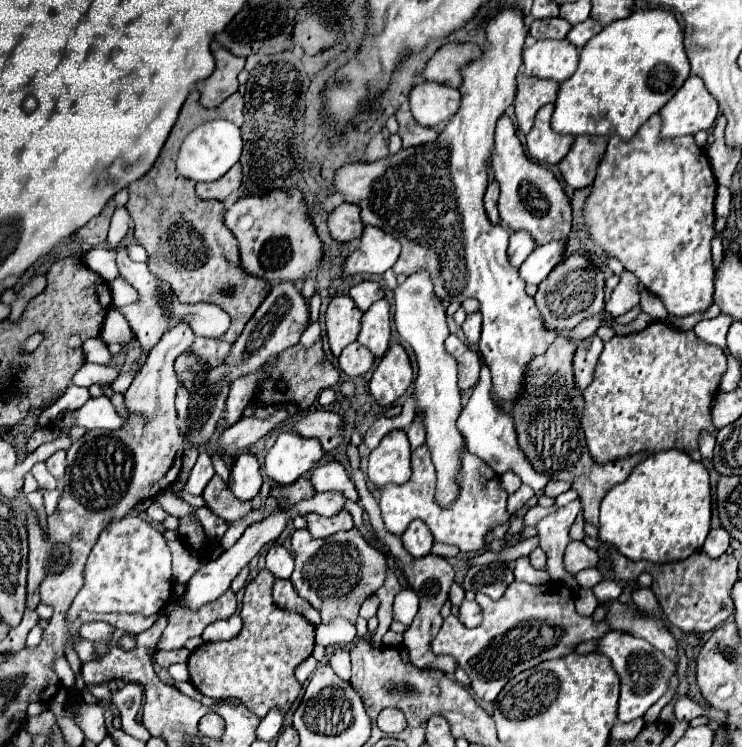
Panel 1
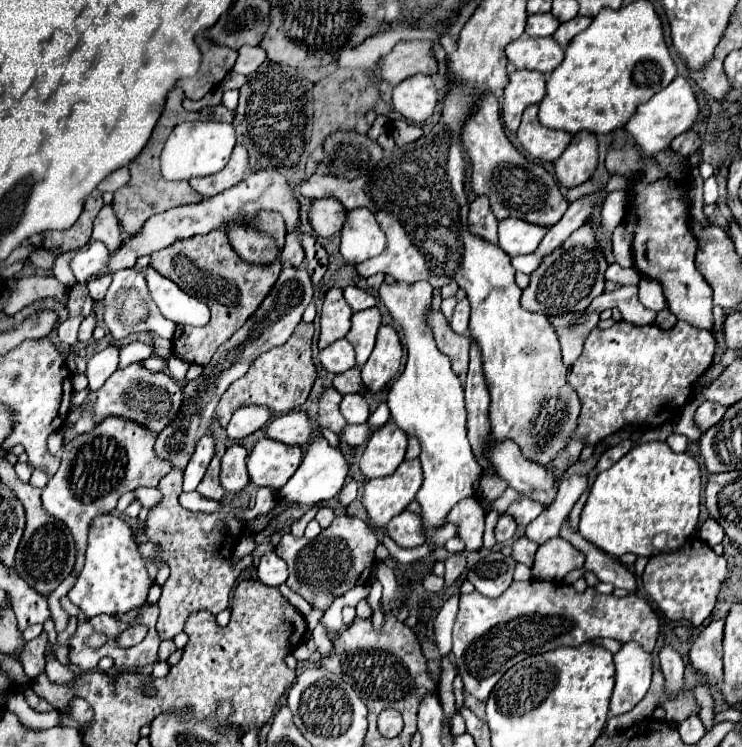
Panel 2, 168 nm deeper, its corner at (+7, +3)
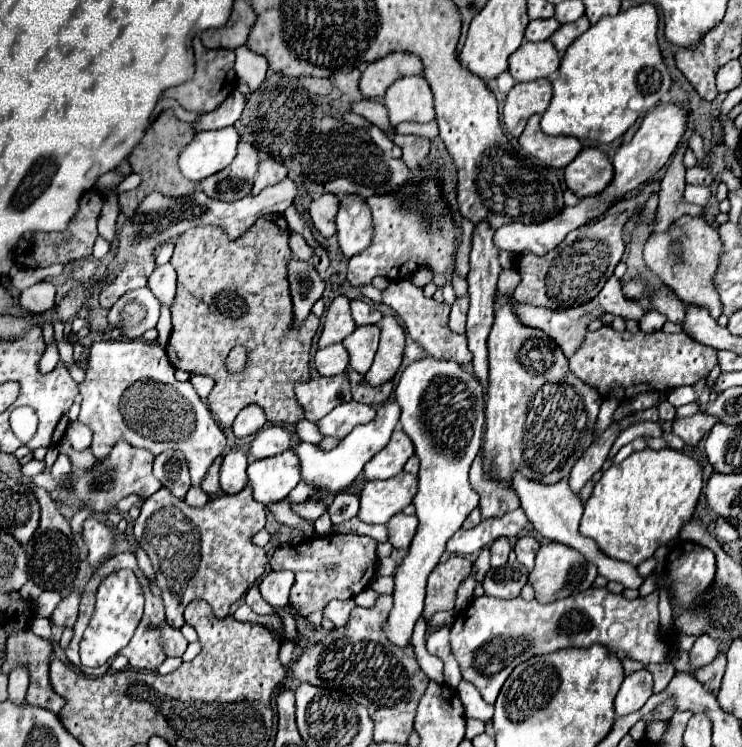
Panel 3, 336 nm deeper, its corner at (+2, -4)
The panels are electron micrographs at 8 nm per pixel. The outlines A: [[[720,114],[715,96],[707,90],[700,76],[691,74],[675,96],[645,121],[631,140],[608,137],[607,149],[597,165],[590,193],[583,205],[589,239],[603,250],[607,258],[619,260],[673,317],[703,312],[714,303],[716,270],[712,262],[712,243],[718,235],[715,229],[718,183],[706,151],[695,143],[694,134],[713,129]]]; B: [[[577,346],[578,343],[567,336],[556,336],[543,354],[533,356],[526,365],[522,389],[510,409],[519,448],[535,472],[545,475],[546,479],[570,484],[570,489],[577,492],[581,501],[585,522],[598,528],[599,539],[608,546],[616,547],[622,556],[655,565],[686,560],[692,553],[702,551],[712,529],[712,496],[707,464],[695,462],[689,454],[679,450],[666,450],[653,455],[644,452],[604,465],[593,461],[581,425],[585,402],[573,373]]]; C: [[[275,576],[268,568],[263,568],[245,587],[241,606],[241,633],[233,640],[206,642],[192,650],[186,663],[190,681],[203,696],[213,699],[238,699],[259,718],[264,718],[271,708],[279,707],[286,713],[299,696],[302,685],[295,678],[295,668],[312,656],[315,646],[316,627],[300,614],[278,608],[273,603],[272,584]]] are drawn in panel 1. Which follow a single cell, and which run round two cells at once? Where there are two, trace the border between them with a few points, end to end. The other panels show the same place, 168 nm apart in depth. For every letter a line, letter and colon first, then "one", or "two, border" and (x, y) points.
A: two, border (658, 112), (661, 118), (660, 136), (662, 138), (685, 134), (693, 135)
B: two, border (649, 455), (623, 481), (617, 483), (602, 498), (597, 517), (598, 527)
C: one

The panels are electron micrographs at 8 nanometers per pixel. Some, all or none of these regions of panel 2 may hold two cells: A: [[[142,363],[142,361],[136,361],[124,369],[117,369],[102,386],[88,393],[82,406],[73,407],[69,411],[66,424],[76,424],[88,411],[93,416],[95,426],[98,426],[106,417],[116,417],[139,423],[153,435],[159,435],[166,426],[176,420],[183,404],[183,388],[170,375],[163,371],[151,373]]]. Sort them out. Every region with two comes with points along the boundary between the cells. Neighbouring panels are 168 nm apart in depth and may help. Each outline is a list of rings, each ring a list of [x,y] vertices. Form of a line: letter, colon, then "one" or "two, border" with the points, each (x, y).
A: one

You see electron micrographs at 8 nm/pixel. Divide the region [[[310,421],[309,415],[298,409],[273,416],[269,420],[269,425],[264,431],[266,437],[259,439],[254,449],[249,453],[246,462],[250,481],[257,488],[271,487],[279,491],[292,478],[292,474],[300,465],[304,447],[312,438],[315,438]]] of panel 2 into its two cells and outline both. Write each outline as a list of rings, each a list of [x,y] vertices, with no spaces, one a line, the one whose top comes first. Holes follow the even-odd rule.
[[[298,409],[286,414],[273,416],[264,431],[268,440],[285,443],[285,445],[307,446],[312,438],[312,423],[305,411]]]
[[[259,439],[247,458],[250,481],[257,488],[271,487],[279,491],[298,469],[304,447]]]

